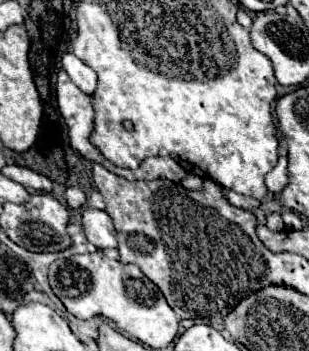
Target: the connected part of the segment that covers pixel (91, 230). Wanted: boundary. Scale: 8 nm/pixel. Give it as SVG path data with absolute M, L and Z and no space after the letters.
M83 208L83 228L85 228L85 236L91 244L95 244L97 248L115 248L117 246L117 238L115 238L115 228L111 222L111 216L103 210L97 208Z

